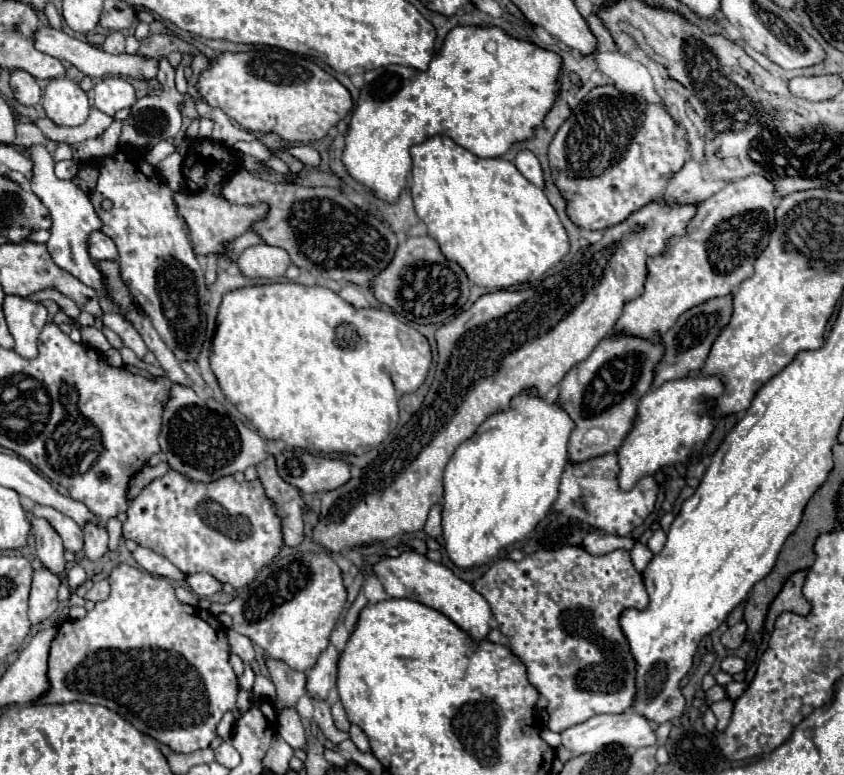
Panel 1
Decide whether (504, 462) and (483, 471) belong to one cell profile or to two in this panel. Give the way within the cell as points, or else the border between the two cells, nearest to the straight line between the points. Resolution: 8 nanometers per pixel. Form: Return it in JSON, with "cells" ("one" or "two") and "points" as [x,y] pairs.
{"cells":"one","points":[[498,460]]}

